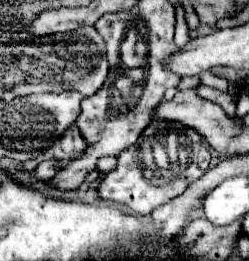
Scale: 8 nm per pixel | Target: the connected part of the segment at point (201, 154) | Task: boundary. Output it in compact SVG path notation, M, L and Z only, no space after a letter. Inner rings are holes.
M152 122L142 132L136 144L120 152L118 166L102 178L98 192L100 198L128 204L134 212L148 216L154 208L180 196L192 180L196 180L198 176L204 174L204 170L208 170L208 164L210 164L210 150L194 130L172 122L164 124ZM188 150L192 150L192 154L186 154Z

